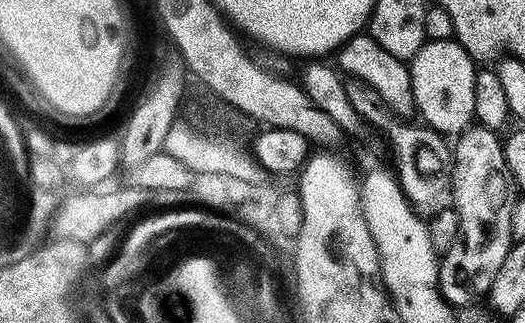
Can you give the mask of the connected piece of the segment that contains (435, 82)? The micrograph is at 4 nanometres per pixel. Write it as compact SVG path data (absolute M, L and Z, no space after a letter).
M455 38L428 39L410 61L408 72L412 78L412 99L415 110L425 124L445 137L456 137L473 126L474 81L478 67L457 43Z

